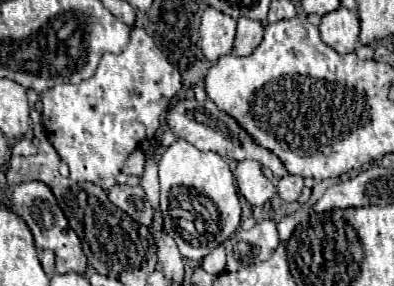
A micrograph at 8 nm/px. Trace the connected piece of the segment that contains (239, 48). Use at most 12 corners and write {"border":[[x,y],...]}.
{"border":[[237,21],[233,53],[251,55],[263,41],[263,23]]}

